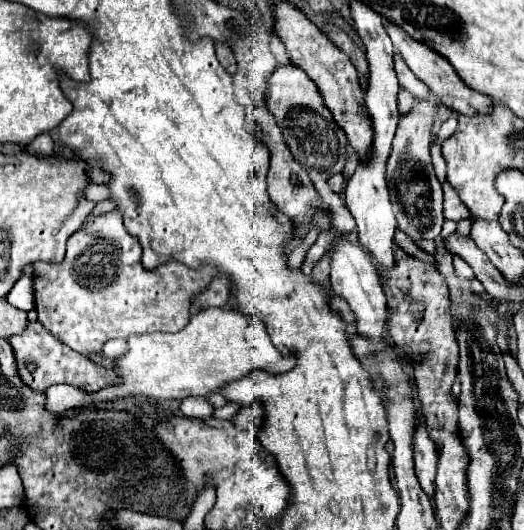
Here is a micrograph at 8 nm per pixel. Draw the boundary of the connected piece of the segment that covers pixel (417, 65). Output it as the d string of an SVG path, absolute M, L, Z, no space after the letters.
M386 23L386 31L394 43L394 49L404 57L406 65L410 67L410 71L426 83L426 87L430 87L430 93L434 93L442 105L446 105L448 109L456 111L456 113L462 113L462 115L490 115L490 111L494 111L494 101L470 87L466 87L462 83L462 79L454 73L454 67L448 63L448 59L444 59L440 53L432 51L428 45L420 43L420 41L414 41L412 37L408 37L400 27L396 27L394 23Z

